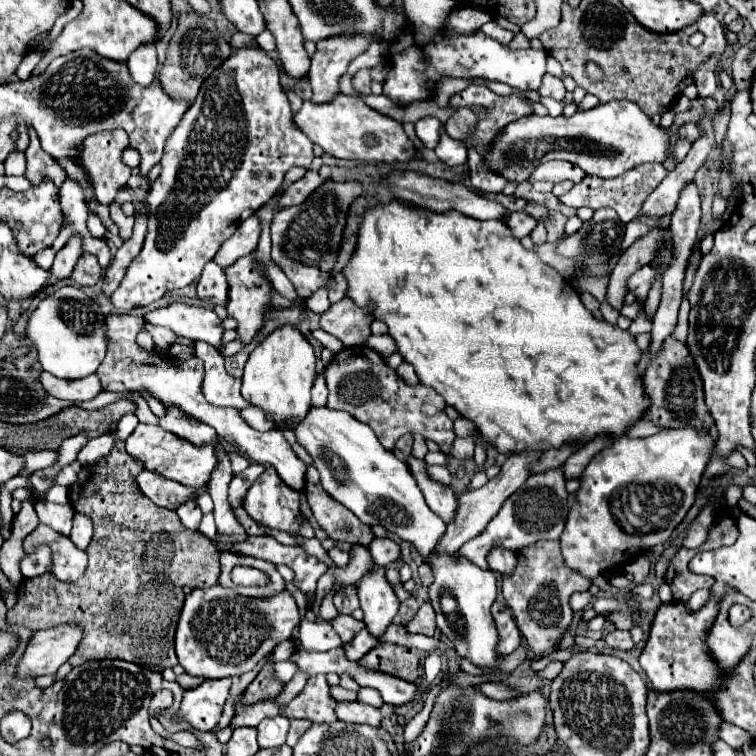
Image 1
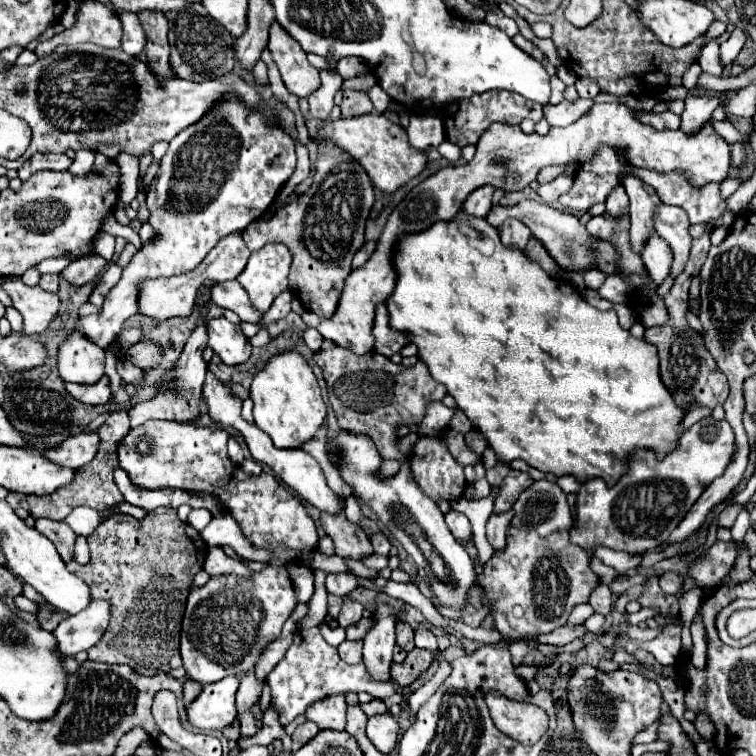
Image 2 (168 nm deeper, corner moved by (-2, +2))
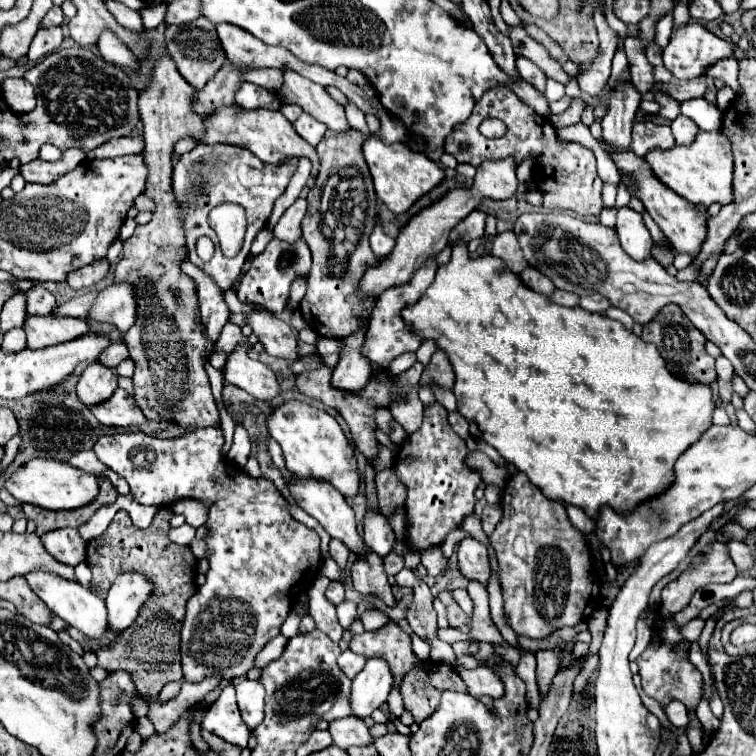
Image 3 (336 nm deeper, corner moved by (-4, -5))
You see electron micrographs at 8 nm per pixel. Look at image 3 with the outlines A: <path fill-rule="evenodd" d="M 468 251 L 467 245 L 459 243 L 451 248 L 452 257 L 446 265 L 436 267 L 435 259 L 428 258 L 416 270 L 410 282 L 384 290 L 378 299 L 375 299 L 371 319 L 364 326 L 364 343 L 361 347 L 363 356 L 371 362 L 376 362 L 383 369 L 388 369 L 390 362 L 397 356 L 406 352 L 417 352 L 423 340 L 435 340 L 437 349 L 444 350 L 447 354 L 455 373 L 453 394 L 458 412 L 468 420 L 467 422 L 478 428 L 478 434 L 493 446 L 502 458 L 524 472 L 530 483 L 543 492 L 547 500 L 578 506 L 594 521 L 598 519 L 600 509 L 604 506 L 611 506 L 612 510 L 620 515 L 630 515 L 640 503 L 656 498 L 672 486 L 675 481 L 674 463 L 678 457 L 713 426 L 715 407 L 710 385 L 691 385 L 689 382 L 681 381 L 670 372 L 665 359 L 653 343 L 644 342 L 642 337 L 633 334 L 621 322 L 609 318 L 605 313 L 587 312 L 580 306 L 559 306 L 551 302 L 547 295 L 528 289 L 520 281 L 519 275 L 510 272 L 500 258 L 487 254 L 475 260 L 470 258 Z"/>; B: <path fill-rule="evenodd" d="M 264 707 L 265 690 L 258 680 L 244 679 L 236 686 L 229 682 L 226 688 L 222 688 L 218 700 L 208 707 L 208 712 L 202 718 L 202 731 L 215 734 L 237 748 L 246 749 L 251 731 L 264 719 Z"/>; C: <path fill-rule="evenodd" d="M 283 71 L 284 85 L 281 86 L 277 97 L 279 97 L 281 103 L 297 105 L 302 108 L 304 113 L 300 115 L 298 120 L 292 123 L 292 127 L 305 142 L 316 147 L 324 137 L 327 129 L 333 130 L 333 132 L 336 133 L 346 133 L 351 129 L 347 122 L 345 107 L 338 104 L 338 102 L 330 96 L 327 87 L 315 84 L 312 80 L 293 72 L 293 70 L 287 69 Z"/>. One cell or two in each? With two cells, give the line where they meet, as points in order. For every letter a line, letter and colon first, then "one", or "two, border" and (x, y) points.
A: two, border (436, 267), (434, 277), (423, 294), (401, 312), (403, 322), (423, 339)
B: two, border (235, 686), (236, 703), (241, 718), (244, 724), (251, 730)
C: two, border (304, 113), (309, 113), (321, 121), (327, 128)

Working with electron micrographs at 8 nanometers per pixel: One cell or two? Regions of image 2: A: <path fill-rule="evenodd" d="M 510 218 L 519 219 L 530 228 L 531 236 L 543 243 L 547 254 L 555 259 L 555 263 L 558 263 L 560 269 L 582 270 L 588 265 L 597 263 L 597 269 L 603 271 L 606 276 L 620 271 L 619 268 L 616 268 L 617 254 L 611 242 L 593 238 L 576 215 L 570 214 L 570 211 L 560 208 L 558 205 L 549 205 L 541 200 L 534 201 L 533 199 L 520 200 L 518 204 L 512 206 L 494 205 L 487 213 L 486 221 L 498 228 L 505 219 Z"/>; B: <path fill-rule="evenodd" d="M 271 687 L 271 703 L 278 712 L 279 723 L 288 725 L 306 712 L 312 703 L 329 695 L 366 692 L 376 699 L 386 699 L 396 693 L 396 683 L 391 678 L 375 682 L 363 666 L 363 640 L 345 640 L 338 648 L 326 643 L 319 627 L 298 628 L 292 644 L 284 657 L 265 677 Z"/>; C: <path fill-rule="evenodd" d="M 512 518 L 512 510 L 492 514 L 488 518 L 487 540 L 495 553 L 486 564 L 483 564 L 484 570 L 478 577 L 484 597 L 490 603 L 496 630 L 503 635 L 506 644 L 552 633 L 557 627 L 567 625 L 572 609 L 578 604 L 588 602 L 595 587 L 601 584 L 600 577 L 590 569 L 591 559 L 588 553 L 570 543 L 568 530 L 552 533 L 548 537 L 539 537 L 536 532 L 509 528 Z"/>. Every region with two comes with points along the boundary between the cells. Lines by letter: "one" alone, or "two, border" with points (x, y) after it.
A: one
B: two, border (337, 648), (339, 656), (345, 662), (350, 664), (362, 663)
C: two, border (509, 528), (505, 532), (505, 546), (500, 551), (495, 552)

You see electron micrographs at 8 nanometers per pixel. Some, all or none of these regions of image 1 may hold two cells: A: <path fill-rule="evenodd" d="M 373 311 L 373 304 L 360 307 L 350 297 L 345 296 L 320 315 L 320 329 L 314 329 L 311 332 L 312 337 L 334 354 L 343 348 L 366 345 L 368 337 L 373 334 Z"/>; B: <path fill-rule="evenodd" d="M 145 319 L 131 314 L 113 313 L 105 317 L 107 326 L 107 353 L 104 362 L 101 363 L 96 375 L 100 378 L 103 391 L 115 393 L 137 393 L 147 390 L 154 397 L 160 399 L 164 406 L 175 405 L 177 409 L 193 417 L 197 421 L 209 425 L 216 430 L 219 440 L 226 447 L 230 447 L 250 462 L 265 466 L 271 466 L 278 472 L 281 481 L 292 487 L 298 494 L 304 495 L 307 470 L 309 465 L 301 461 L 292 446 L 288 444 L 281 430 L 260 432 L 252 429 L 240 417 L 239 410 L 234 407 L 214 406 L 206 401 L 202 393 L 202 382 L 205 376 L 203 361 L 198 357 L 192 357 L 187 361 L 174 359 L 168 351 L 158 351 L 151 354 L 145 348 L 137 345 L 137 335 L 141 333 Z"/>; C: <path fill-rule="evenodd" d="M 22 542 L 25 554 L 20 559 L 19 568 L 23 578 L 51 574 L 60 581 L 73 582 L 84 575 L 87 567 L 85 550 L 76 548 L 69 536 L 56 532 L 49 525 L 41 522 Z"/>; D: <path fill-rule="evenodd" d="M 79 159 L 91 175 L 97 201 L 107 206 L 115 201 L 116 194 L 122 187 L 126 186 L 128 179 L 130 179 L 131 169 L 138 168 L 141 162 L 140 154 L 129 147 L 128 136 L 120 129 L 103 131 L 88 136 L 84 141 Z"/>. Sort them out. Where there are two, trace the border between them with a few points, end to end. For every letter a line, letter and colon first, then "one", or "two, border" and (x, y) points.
A: two, border (320, 329), (335, 336), (341, 342), (342, 348)
B: one
C: two, border (25, 553), (29, 553), (39, 544), (45, 543), (51, 552), (52, 574)
D: two, border (128, 145), (121, 154), (121, 160), (130, 170)

